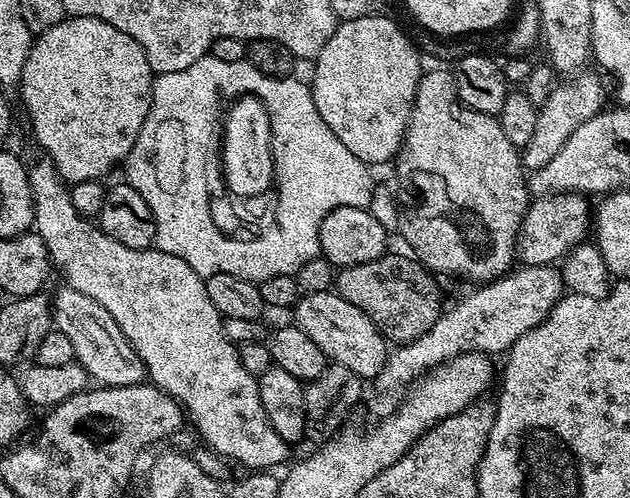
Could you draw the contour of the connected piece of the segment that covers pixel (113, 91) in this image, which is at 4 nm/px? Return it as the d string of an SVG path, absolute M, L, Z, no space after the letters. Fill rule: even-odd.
M68 16L57 23L57 27L49 27L49 31L32 40L17 92L35 128L39 145L47 152L44 153L46 160L55 164L64 182L97 181L106 178L106 173L118 161L119 164L126 162L133 143L137 143L141 123L145 123L145 115L149 115L155 78L137 39L96 17Z

